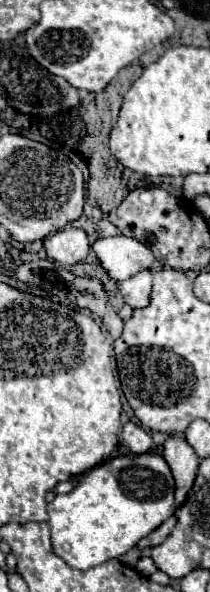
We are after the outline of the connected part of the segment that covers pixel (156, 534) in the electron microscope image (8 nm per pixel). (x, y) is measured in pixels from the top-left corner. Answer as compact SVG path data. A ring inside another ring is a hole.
M170 517L170 519L168 519L168 521L164 521L158 529L154 529L148 537L144 537L144 539L138 543L138 549L160 545L160 543L170 535L170 531L172 531L174 527L176 527L176 517Z

